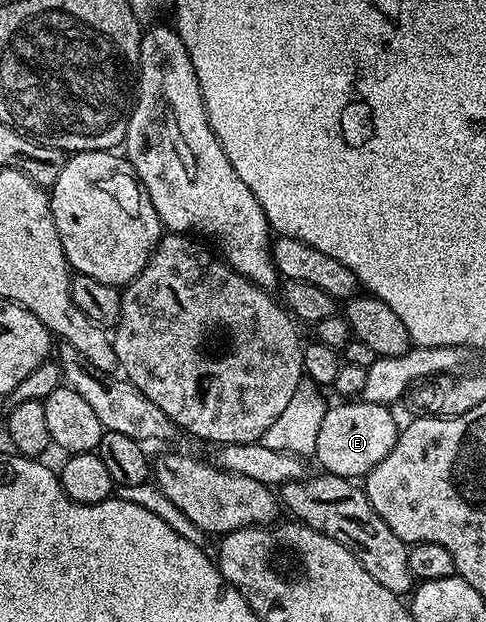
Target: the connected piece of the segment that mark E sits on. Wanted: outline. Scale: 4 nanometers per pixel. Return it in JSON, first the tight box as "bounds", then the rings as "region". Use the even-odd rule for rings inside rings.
{"bounds":[313,402,401,478],"region":[[[335,402],[328,407],[325,418],[321,418],[321,431],[317,433],[317,446],[313,453],[314,459],[319,459],[319,464],[324,473],[333,476],[346,476],[348,478],[363,478],[368,472],[381,462],[393,450],[395,439],[399,437],[401,428],[395,425],[395,416],[392,409],[386,404],[368,404],[366,402]]]}

